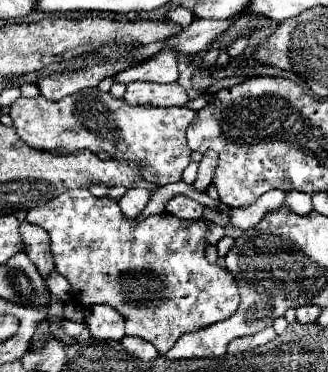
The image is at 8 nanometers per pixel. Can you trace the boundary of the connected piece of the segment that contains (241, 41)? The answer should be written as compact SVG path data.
M243 35L243 37L239 37L239 39L235 39L231 45L227 45L227 53L229 53L229 57L231 59L239 59L239 55L245 51L245 47L247 47L247 37Z

